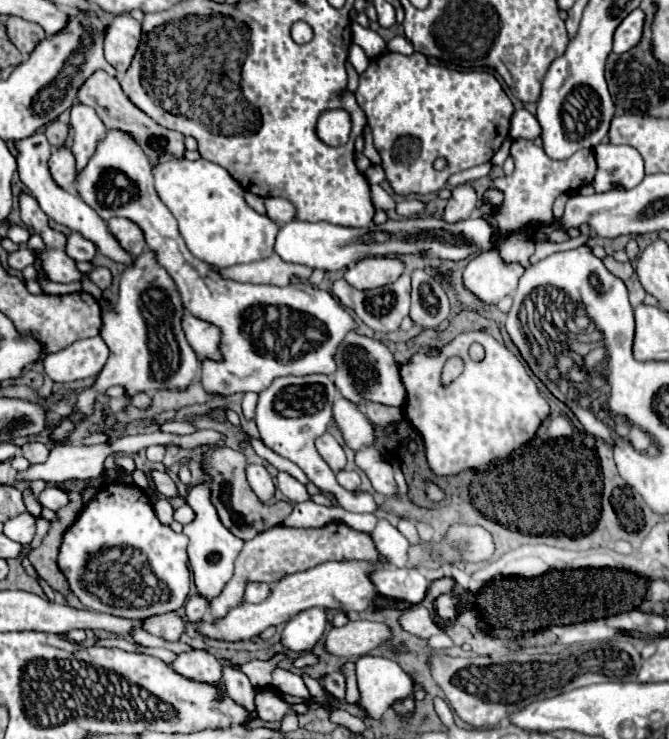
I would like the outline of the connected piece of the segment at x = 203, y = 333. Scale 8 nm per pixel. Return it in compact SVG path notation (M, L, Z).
M190 314L184 316L184 326L186 326L186 338L200 358L220 358L216 326L210 326L208 322L198 322L198 318Z

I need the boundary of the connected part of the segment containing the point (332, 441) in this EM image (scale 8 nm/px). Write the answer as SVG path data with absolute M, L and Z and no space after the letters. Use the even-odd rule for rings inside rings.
M324 434L322 438L318 438L318 452L320 456L326 460L326 464L334 470L340 472L346 468L346 454L344 448L340 446L340 442L332 436L332 434Z

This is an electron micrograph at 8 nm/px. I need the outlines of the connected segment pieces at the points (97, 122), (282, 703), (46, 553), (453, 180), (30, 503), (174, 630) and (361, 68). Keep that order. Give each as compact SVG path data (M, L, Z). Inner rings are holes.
M74 104L70 112L72 112L70 124L74 128L74 144L70 150L76 158L76 168L80 172L94 156L96 146L106 138L106 126L90 106Z
M274 686L254 688L254 706L256 706L256 718L264 720L264 722L280 722L290 710L294 710L298 714L308 712L308 706L304 702L300 702L300 704L286 702Z
M70 492L70 504L64 506L62 510L58 510L58 520L50 524L50 530L48 530L46 538L42 540L42 544L36 550L30 550L30 554L28 554L30 564L36 570L36 574L52 590L56 588L64 596L70 594L70 586L68 586L66 576L58 568L58 550L60 550L64 532L72 526L72 522L80 514L80 510L82 510L80 494L78 492Z
M488 161L482 165L452 175L449 178L447 184L449 186L456 187L457 185L464 184L468 181L479 179L481 177L488 175L491 172L492 168L493 166L491 161Z
M28 488L28 490L24 490L24 492L22 492L22 496L24 496L26 510L38 518L38 514L42 512L42 504L38 502L38 498L32 494L32 490L30 490L30 488Z
M166 612L166 614L158 614L158 616L150 616L142 622L144 630L150 634L156 634L160 638L172 640L176 642L180 638L180 634L184 632L184 620L178 612Z
M352 43L349 48L348 61L352 64L358 74L362 74L370 63L370 59L363 49L354 43Z

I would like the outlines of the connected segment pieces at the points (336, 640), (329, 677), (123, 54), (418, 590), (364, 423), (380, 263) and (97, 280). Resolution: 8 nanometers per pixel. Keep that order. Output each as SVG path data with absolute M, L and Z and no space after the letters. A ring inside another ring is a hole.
M352 620L342 628L332 628L326 636L326 652L334 656L364 656L380 644L388 644L390 630L382 622Z
M342 672L326 674L326 678L324 678L324 688L326 688L330 694L334 694L336 698L344 698L346 684L344 684L344 676L342 676Z
M120 14L110 20L110 30L106 32L104 42L104 54L120 76L130 68L130 62L140 44L140 36L142 24L130 14Z
M386 566L372 574L378 594L394 600L418 604L424 600L430 582L414 568Z
M336 398L332 414L334 414L336 428L340 430L348 448L360 450L360 448L374 444L376 440L374 426L370 424L368 416L356 404L352 404L346 398Z
M370 256L348 266L344 278L358 290L370 290L396 282L404 274L404 264L390 256Z
M94 268L94 270L90 272L90 278L92 278L92 282L94 282L96 286L100 286L102 290L108 288L110 282L112 282L112 274L110 274L110 270L106 270L106 268Z

